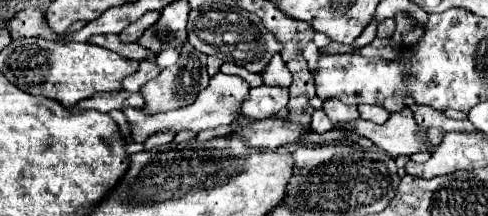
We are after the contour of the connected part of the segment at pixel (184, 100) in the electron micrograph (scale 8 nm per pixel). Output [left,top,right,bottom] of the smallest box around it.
[141,43,209,115]

